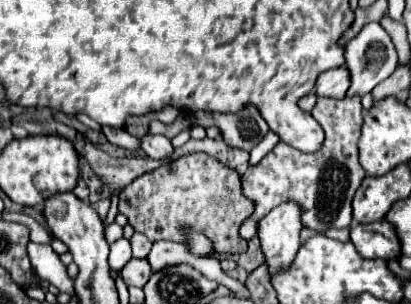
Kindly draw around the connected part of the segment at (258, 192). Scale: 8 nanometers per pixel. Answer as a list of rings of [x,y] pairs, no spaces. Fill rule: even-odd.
[[[319,98],[313,108],[313,118],[325,130],[325,142],[317,152],[305,154],[287,146],[285,142],[279,142],[259,164],[249,166],[241,176],[243,194],[255,202],[255,212],[243,222],[239,230],[245,240],[257,234],[261,218],[265,218],[277,204],[289,200],[299,204],[303,226],[319,234],[325,234],[329,228],[351,226],[351,200],[361,180],[365,178],[365,170],[357,160],[357,140],[363,126],[361,98]]]

